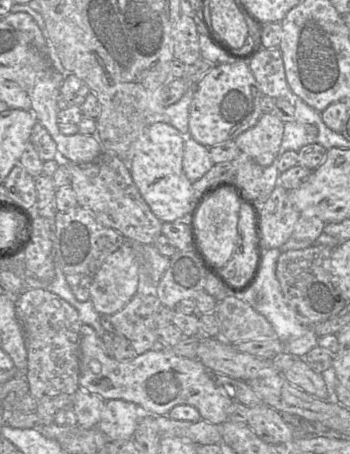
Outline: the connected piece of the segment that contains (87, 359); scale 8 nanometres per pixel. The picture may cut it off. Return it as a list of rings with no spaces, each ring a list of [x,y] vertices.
[[[82,324],[80,331],[81,389],[99,395],[105,401],[122,399],[135,403],[155,416],[168,415],[178,405],[191,405],[207,422],[222,425],[227,421],[228,410],[234,400],[213,381],[209,370],[198,359],[179,357],[167,349],[169,346],[156,344],[154,349],[121,362],[107,355],[93,327]]]

